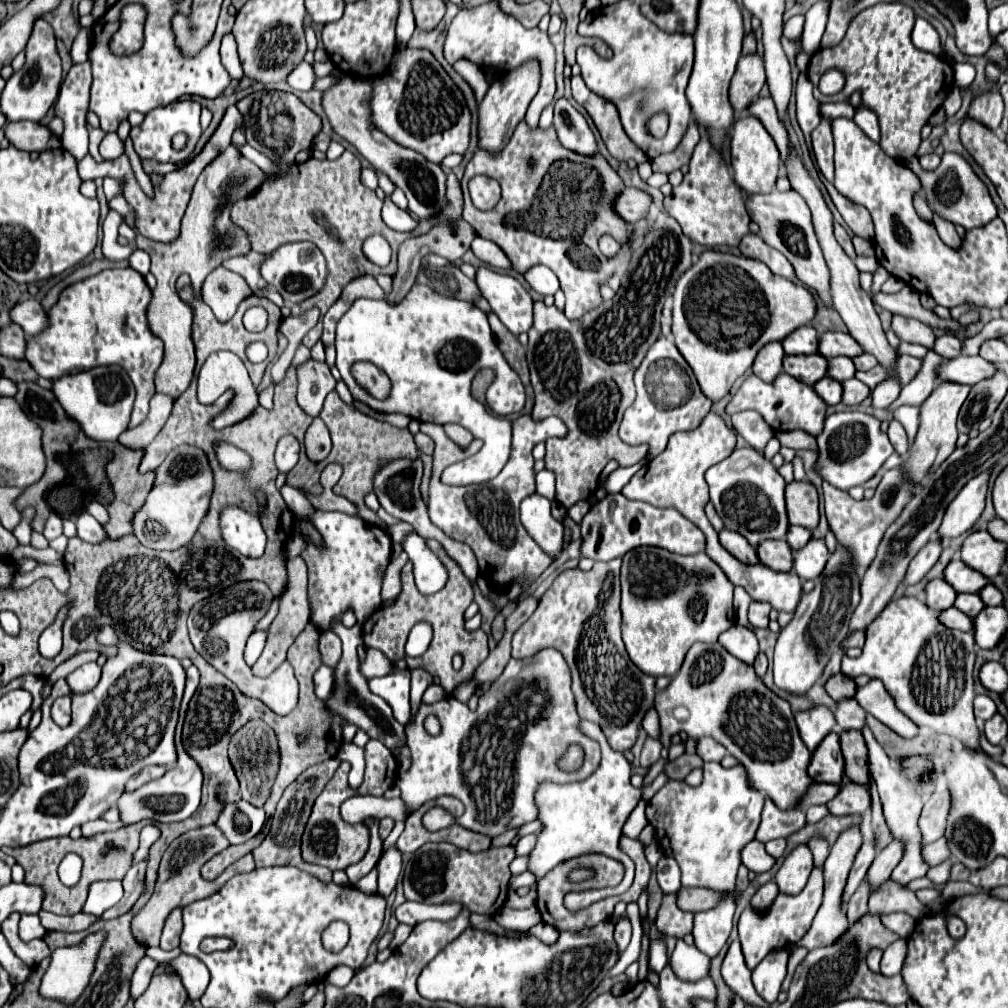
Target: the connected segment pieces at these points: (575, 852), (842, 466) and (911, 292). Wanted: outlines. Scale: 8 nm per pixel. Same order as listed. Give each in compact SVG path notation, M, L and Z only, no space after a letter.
M581 720L581 730L587 732L593 740L597 740L601 744L601 752L603 752L601 764L587 780L571 782L569 798L561 798L561 784L541 784L539 786L539 790L535 794L535 802L539 806L539 820L543 822L543 828L537 834L539 836L537 846L529 854L531 856L529 870L537 878L541 878L555 864L559 864L561 860L588 853L605 854L609 858L615 858L615 860L623 862L625 878L619 886L585 892L585 904L591 906L591 904L595 904L595 900L603 900L607 896L617 896L617 894L627 892L633 884L635 864L631 864L631 858L619 850L619 836L621 836L621 828L623 828L627 816L633 812L633 808L641 800L641 790L631 786L631 782L629 782L631 764L627 762L627 758L623 754L615 752L609 746L609 742L607 742L605 734L601 732L601 728L593 722Z
M835 412L825 418L825 430L817 436L819 474L835 488L849 490L865 484L877 474L885 460L895 452L887 434L881 430L881 422L863 412Z
M905 286L897 294L877 292L877 294L871 294L871 296L873 296L873 304L889 310L891 314L915 318L915 320L921 320L923 324L929 324L929 326L935 326L935 328L953 328L953 330L961 328L961 324L957 320L941 320L933 312L925 310L919 302L919 292L915 292L915 288L911 288L911 286Z

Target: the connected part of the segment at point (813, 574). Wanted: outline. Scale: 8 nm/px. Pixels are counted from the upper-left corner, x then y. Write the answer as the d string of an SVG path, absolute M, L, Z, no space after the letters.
M811 538L805 548L801 548L799 552L793 554L793 558L795 558L793 570L799 574L799 578L801 580L815 580L823 572L825 564L829 560L825 540Z

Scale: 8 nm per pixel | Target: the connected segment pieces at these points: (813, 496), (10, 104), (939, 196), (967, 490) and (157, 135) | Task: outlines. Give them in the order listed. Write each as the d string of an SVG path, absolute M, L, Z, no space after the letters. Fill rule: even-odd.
M793 480L785 490L787 498L787 516L791 524L803 526L807 530L817 528L819 524L819 494L815 486L807 480Z
M43 18L35 22L25 54L27 54L25 66L7 80L7 86L1 94L1 112L5 114L7 122L19 122L19 120L41 122L57 100L59 82L61 82L61 60L55 48L53 28Z
M945 152L941 158L941 164L933 172L919 172L917 156L909 158L907 166L923 182L925 198L927 198L927 204L931 206L931 210L935 210L945 220L951 220L953 224L959 224L969 230L969 228L985 226L987 222L991 222L997 216L997 206L993 204L985 182L973 172L971 164L963 156L959 156L955 152ZM931 174L935 174L935 180L931 180Z
M983 472L975 478L971 478L963 490L955 496L955 500L949 504L945 518L939 526L939 540L949 542L957 536L967 534L977 518L981 516L985 508L985 494L987 494L987 478L989 472Z
M177 100L169 106L163 106L163 108L155 108L151 110L143 124L141 126L135 126L131 128L131 140L133 140L133 146L135 146L135 152L139 154L141 160L155 160L155 162L175 162L175 164L181 164L181 162L187 162L189 156L193 154L199 138L201 138L201 126L199 126L199 114L201 114L201 106L193 100ZM177 132L185 132L189 136L189 142L187 146L181 150L181 152L175 152L171 148L171 138L173 134Z

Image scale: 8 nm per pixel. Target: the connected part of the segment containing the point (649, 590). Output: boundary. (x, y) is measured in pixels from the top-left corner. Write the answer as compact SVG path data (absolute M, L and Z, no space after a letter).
M633 548L621 566L622 639L633 664L651 676L673 678L695 642L719 642L739 660L753 664L759 654L755 634L733 626L733 584L707 556L675 556L663 548Z

